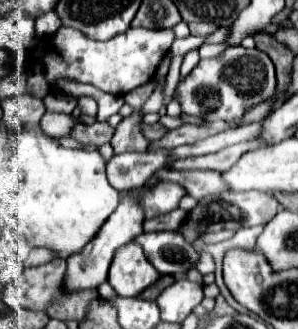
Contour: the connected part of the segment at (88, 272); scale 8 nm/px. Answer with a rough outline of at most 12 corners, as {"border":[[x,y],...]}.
{"border":[[121,200],[95,238],[67,258],[69,290],[97,288],[117,248],[143,232],[143,212]]}

